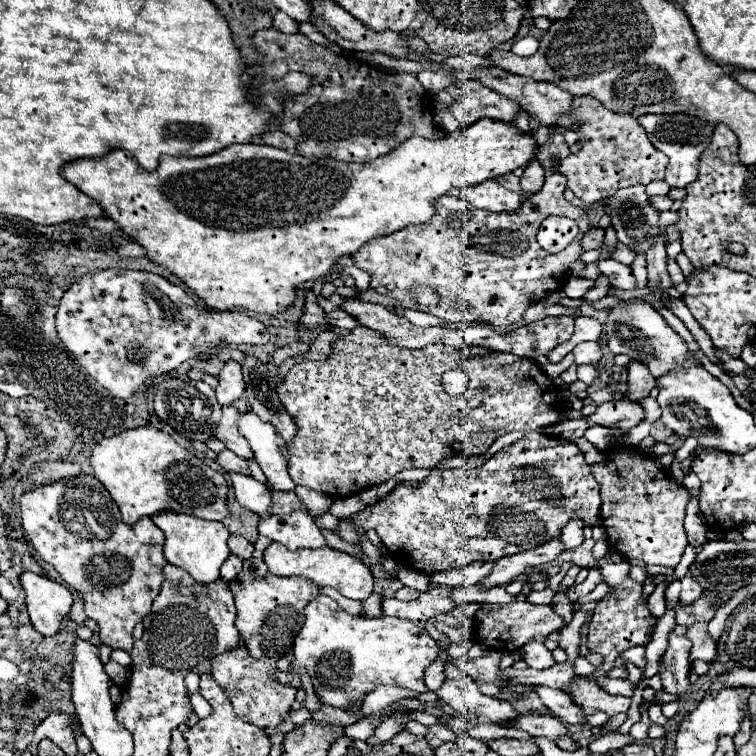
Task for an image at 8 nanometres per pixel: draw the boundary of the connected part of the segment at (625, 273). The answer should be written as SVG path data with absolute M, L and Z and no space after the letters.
M612 258L596 260L596 266L598 266L598 270L602 274L608 276L608 280L610 280L610 284L614 288L622 288L622 290L632 290L634 288L636 278L634 278L630 266L624 266L624 264L620 264L620 262L612 260Z

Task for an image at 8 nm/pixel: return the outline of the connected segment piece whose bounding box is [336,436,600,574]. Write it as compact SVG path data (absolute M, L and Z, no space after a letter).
M538 438L536 442L532 440L518 440L514 442L510 448L504 448L500 452L496 452L492 458L488 458L484 462L482 468L476 468L476 470L432 470L430 476L426 476L422 482L418 482L418 486L404 486L404 484L398 484L384 500L380 500L378 504L374 506L368 506L364 508L362 512L356 512L352 516L346 516L340 520L338 524L338 530L336 530L336 536L340 536L342 540L350 542L350 544L360 544L360 530L362 532L368 532L368 530L376 530L376 534L380 536L382 544L388 548L390 556L406 566L406 568L412 568L416 572L422 572L422 574L434 574L434 572L444 572L444 570L450 570L450 568L462 568L470 562L494 562L502 556L508 556L508 554L518 554L518 552L524 552L524 550L530 550L530 548L536 548L536 546L542 546L554 538L560 536L562 528L572 520L572 518L580 518L584 522L584 526L596 526L600 520L598 520L598 514L600 514L600 488L598 488L598 482L594 480L594 476L590 474L590 468L584 460L584 454L578 450L578 446L574 442L562 442L562 440L556 440L556 438Z

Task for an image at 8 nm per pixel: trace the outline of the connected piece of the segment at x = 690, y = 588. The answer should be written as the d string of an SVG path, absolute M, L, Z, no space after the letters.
M688 570L686 572L686 576L680 580L682 582L682 594L680 594L680 600L682 602L692 602L692 600L696 600L700 594L702 594L702 588L700 588L700 584L698 584L698 580L696 580L696 576Z

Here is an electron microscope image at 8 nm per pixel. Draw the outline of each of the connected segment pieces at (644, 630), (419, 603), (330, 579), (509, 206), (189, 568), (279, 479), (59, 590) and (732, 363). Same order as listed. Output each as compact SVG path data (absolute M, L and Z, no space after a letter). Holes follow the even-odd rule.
M614 568L614 570L604 572L606 584L614 586L616 590L612 594L606 594L596 604L590 626L588 626L590 628L588 638L586 638L588 648L604 658L602 666L596 670L596 676L604 676L610 668L614 668L614 660L620 656L620 652L624 652L624 648L630 648L634 644L646 644L648 642L646 634L654 628L654 620L650 612L646 610L646 600L642 598L642 584L630 580L626 572L628 572L626 568L620 568L620 570ZM616 592L622 592L622 594L616 594Z
M434 586L412 602L384 598L382 614L406 618L406 620L412 620L414 624L418 624L420 628L424 628L432 616L442 614L442 612L452 612L456 608L456 602L452 600L450 592L452 592L452 588L448 588L448 586Z
M272 542L266 550L264 550L264 562L268 566L268 570L274 576L304 576L308 580L312 580L318 588L330 586L334 590L338 590L342 596L352 598L352 600L366 600L372 592L374 592L374 580L372 580L372 572L370 568L356 560L350 554L344 554L340 550L334 548L318 548L318 550L288 550L278 542Z
M484 180L476 186L468 186L460 192L460 198L470 202L474 208L490 212L514 212L522 206L522 196L506 190L496 180Z
M160 512L152 516L154 524L164 532L166 544L164 544L164 556L170 564L186 570L196 584L210 584L216 578L220 578L220 566L230 556L228 550L228 528L222 522L208 522L196 516L188 514L174 514L174 512Z
M254 412L242 414L238 426L240 434L256 452L256 462L268 478L268 486L272 490L294 490L296 484L288 474L288 446L276 436L276 430L270 424L260 422Z
M24 572L20 582L26 592L26 608L32 626L44 636L54 636L60 632L62 620L74 602L72 592L66 586L34 572Z
M716 352L716 356L722 360L724 370L732 372L732 374L742 374L742 372L752 372L742 360L728 360L728 356L724 356L724 352Z

